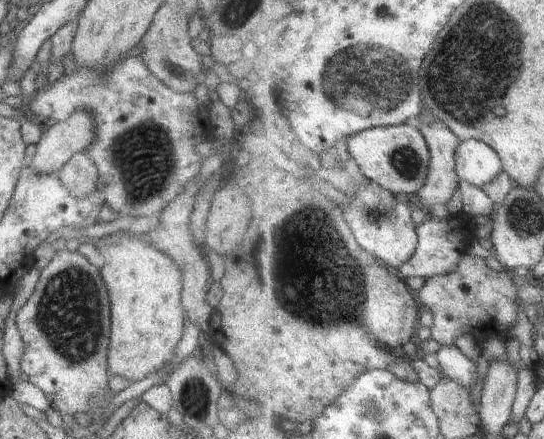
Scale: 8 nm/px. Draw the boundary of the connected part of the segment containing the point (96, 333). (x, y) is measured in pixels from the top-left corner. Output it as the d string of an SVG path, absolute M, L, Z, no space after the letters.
M60 248L51 257L51 261L44 268L41 268L41 274L32 295L19 309L16 316L16 326L24 345L20 362L21 371L29 377L29 383L33 383L35 387L39 387L43 391L46 399L55 410L72 416L77 415L77 413L87 413L87 411L91 411L93 397L107 397L107 391L110 391L107 377L109 335L111 335L111 329L109 329L109 295L107 295L107 287L105 287L101 273L82 254Z

